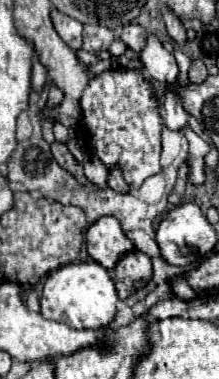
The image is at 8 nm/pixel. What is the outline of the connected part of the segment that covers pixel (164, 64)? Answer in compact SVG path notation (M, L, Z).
M147 36L147 44L141 50L141 60L143 60L143 66L147 70L147 76L153 82L173 84L179 76L179 66L175 62L173 54L167 52L161 46L159 38L155 38L155 36Z

